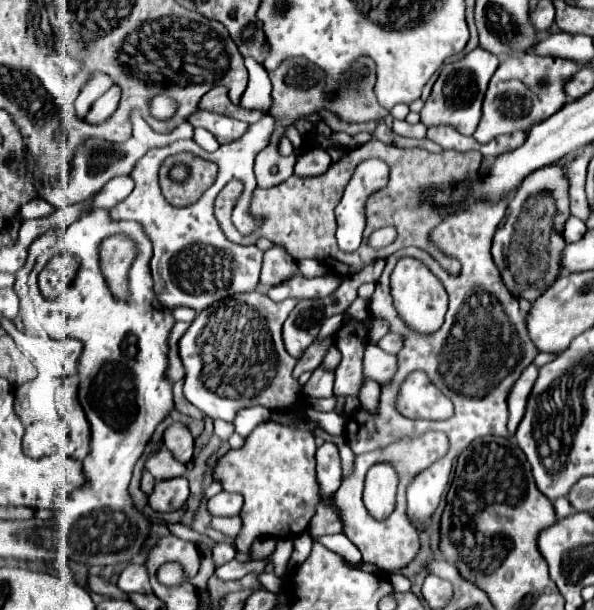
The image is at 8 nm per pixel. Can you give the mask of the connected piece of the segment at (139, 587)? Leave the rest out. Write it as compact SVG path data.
M127 564L127 568L121 572L117 586L127 592L127 594L149 594L151 586L149 586L149 576L147 576L147 568L137 566L137 564Z

